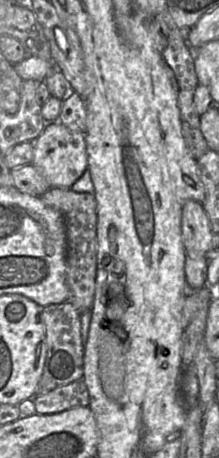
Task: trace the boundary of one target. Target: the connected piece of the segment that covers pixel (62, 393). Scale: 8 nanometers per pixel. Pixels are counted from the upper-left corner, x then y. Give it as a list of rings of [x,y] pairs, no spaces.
[[[83,379],[33,397],[35,411],[38,414],[53,414],[73,407],[87,407],[89,401],[88,388]]]

